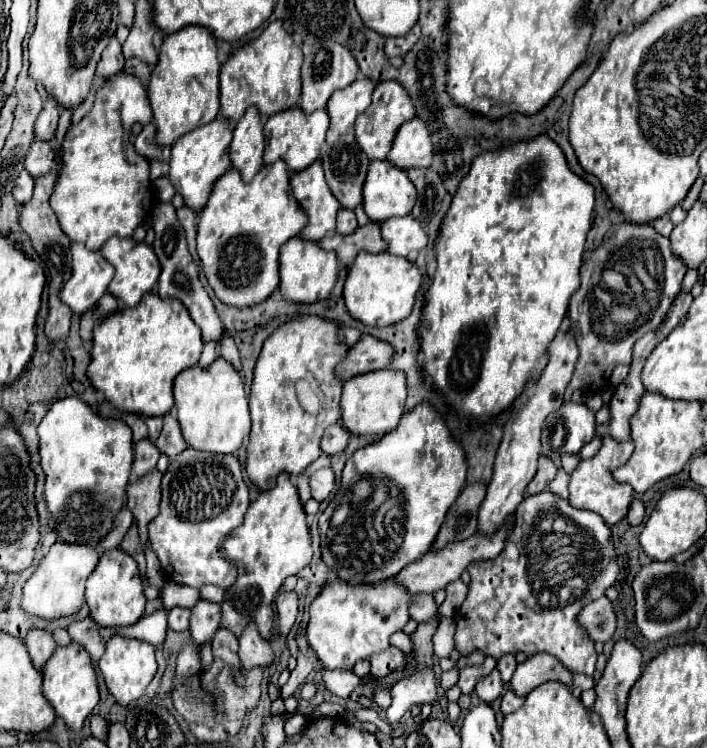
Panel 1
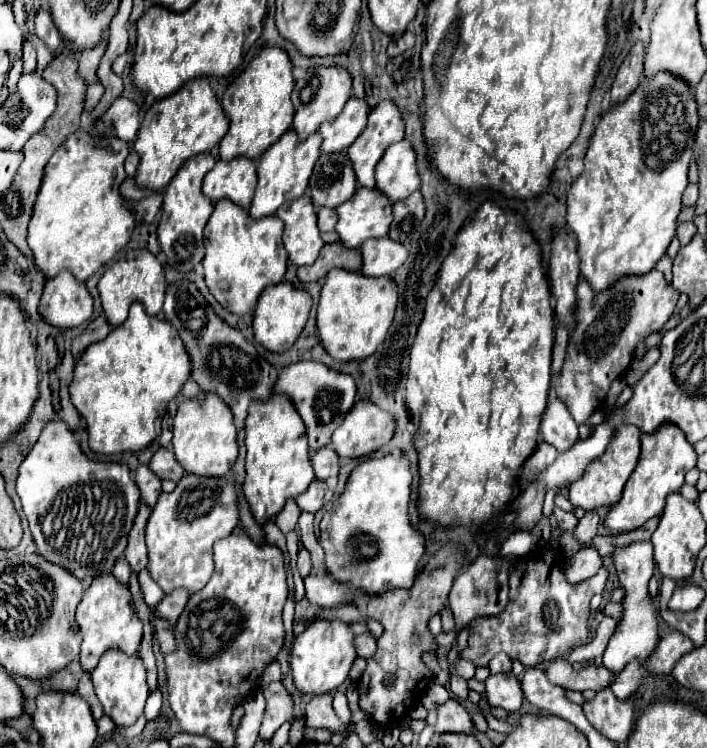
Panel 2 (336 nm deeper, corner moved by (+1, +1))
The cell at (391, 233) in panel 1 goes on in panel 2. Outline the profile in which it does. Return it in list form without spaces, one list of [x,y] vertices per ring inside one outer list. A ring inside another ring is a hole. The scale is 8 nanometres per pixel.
[[[388,236],[386,238],[374,238],[366,240],[360,246],[362,252],[362,274],[364,276],[386,276],[390,278],[394,270],[398,270],[406,258],[408,258],[408,248],[402,246],[400,242],[392,242]]]

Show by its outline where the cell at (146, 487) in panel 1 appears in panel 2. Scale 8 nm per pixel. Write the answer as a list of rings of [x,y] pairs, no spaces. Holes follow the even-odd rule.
[[[140,504],[138,508],[138,516],[134,520],[134,526],[132,526],[132,532],[128,536],[128,548],[126,548],[126,560],[130,564],[130,570],[132,572],[140,572],[146,568],[148,564],[148,550],[146,550],[146,542],[144,542],[144,530],[146,530],[146,522],[148,522],[148,516],[150,516],[150,508],[146,508],[144,504]]]

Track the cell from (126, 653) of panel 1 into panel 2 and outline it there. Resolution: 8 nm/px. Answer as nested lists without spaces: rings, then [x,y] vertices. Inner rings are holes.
[[[108,650],[94,668],[92,682],[104,714],[110,716],[116,726],[132,726],[138,720],[148,698],[146,668],[138,656],[126,656],[120,650]]]

